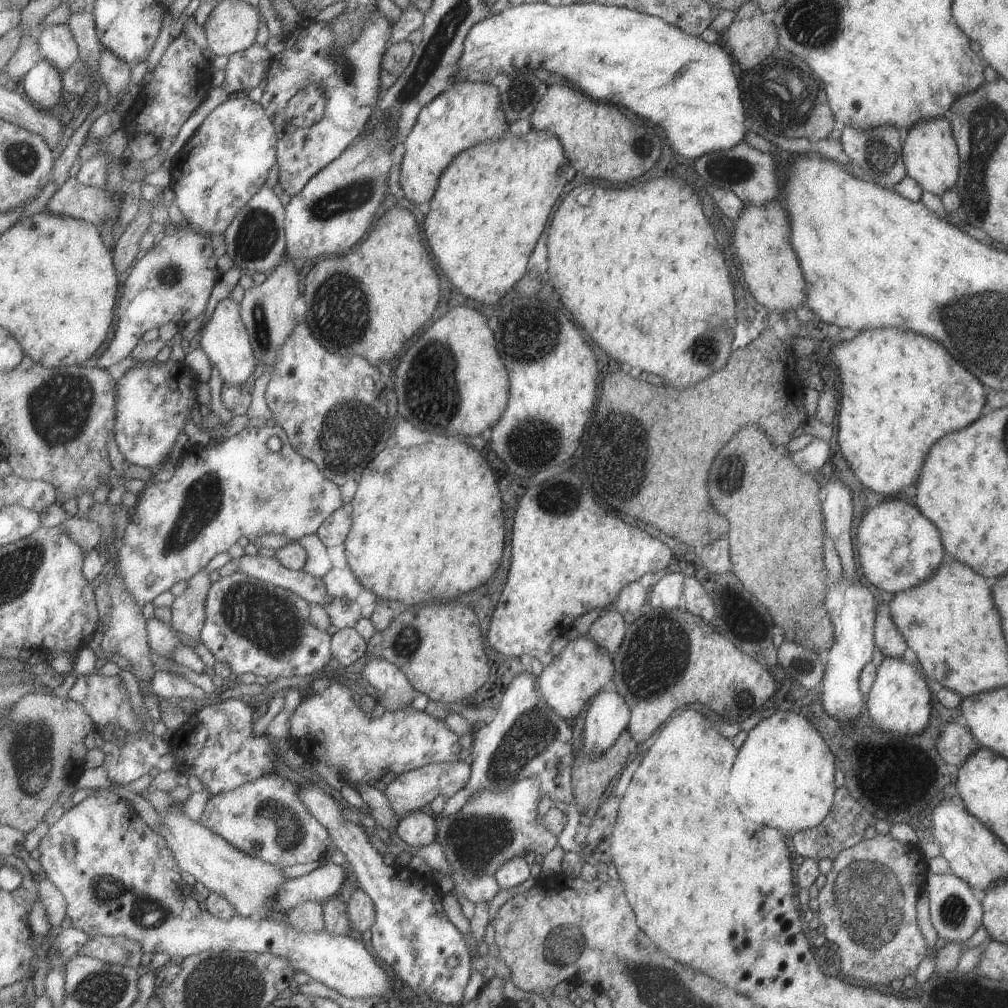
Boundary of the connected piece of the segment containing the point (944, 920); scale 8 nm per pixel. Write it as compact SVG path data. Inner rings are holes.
M927 873L924 890L929 899L930 921L937 937L945 941L964 942L981 926L983 908L978 893L953 873L937 876Z

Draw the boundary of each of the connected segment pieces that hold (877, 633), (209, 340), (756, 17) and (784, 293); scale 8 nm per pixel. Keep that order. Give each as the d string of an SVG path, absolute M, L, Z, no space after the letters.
M887 612L874 614L874 646L877 646L885 658L903 658L903 650L906 648L905 639L897 630L891 615Z
M232 298L222 300L213 312L213 316L209 316L202 325L201 348L208 360L217 368L223 385L226 386L240 387L241 384L249 384L257 368L251 336L239 310L241 310L241 304L234 302Z
M743 2L733 11L735 16L722 32L720 43L731 55L735 67L747 70L779 48L777 32L771 21L763 20L764 12L759 6L751 2Z
M773 198L761 206L743 204L745 210L735 220L735 250L741 260L745 284L753 302L764 306L768 318L775 318L785 310L795 310L805 300L805 280L799 268L797 257L789 244L789 218L785 208Z

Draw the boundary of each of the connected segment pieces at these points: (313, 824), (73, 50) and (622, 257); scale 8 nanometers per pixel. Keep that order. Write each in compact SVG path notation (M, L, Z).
M279 774L261 776L231 792L211 795L201 823L249 856L279 868L324 860L327 849L334 846L329 829L303 804L299 788Z
M68 23L47 26L41 32L40 51L43 52L44 59L49 60L61 74L77 64L77 60L81 60L76 36Z
M653 178L631 188L605 188L595 182L589 188L593 196L585 206L577 204L577 196L583 188L577 186L567 194L549 226L549 274L557 292L573 312L575 322L607 352L609 359L659 374L669 386L685 388L697 384L719 370L731 352L731 340L703 340L707 316L719 312L725 316L727 328L733 328L736 325L733 316L737 319L738 315L729 270L699 198L685 182L681 182L679 198L679 180L675 178Z

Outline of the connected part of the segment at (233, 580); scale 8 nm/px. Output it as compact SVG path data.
M236 571L212 584L207 603L207 624L200 632L200 638L216 661L229 666L233 676L249 672L249 674L263 676L268 681L292 676L315 677L327 670L334 656L332 636L313 626L312 610L312 604L305 598L275 584Z

